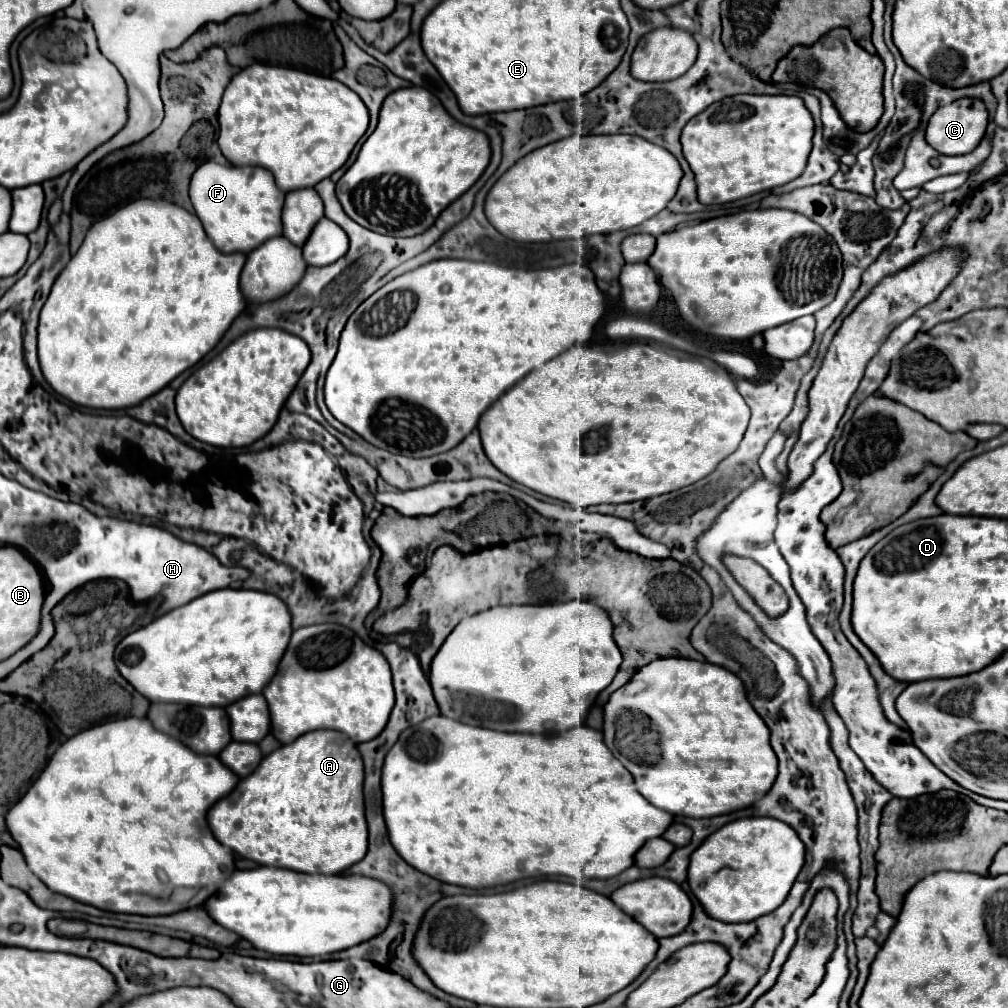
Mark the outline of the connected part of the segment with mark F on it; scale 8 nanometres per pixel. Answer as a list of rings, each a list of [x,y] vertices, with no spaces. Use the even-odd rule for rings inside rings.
[[[205,162],[191,178],[189,198],[207,236],[225,254],[249,254],[267,238],[281,236],[281,208],[285,194],[275,186],[273,174],[265,168]]]

